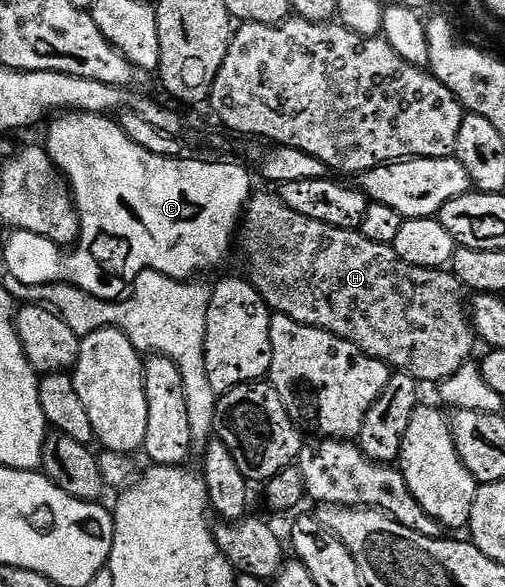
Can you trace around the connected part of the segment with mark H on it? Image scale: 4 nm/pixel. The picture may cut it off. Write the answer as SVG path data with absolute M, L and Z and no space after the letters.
M255 192L246 202L246 211L240 218L236 234L236 249L237 252L238 249L242 252L242 261L246 264L246 270L244 270L246 280L256 287L256 291L266 300L266 305L271 311L288 315L292 319L296 319L296 323L311 325L337 337L343 337L345 341L351 341L356 347L360 347L360 351L372 355L372 359L380 359L384 364L389 365L391 370L410 373L419 383L447 381L452 375L456 375L456 371L460 371L460 367L467 365L473 358L470 356L474 353L474 341L476 342L474 323L470 320L467 302L465 300L462 302L463 286L459 285L453 272L446 269L412 267L408 263L404 263L404 259L400 259L400 255L396 255L393 247L372 243L372 239L368 239L357 229L341 229L332 227L328 223L316 223L316 219L308 219L305 215L292 211L292 207L288 207L282 202L281 196L277 192Z

